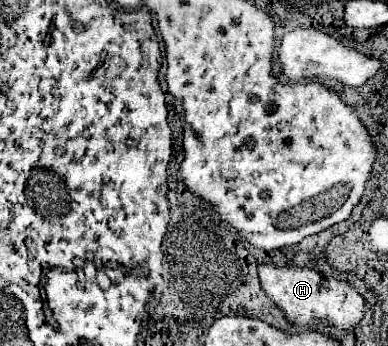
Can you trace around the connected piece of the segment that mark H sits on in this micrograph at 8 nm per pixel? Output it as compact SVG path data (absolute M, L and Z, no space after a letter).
M259 263L259 279L267 297L275 301L277 307L283 309L287 319L295 325L307 325L311 321L329 321L335 327L351 329L363 317L365 301L357 293L357 289L347 281L339 281L335 277L323 277L315 269L297 267L297 265L277 267L273 263Z

